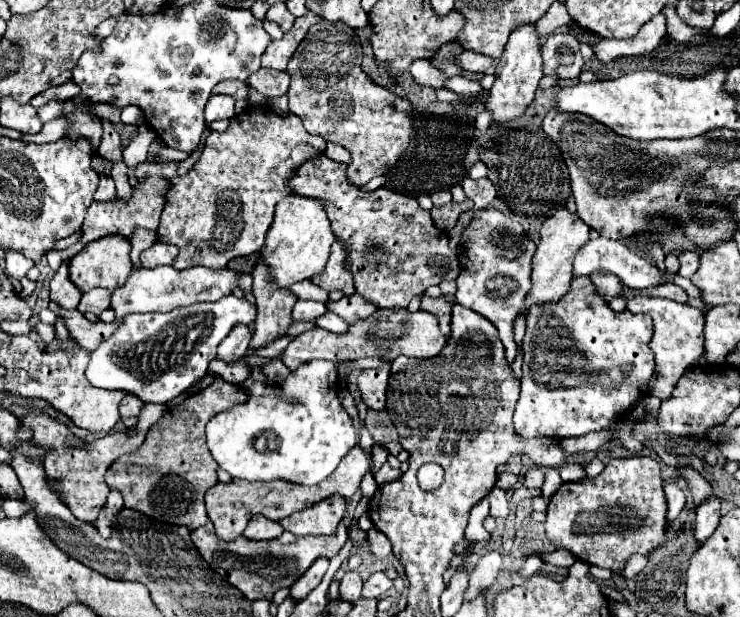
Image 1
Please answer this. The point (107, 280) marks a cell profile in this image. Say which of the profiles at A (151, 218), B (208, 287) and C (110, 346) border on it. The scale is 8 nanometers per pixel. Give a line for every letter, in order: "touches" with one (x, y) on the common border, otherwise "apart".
A: touches (106, 236)
B: touches (124, 282)
C: apart

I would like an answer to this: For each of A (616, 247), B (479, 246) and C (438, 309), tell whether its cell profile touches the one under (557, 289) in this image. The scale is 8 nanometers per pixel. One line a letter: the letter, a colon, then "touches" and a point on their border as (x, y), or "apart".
A: touches (575, 257)
B: touches (530, 280)
C: apart

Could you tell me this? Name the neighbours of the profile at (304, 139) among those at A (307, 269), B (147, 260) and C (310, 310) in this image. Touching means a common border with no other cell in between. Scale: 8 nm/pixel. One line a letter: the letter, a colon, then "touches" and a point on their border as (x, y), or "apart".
A: touches (272, 220)
B: touches (173, 244)
C: apart

